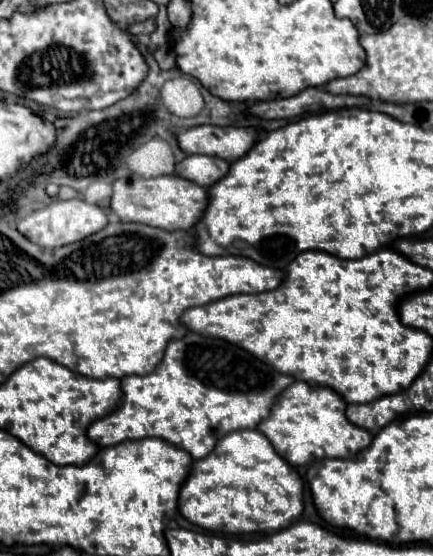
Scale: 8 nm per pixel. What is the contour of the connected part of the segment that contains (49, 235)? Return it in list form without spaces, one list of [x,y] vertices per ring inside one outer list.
[[[75,198],[75,200],[55,200],[49,206],[31,212],[17,224],[17,230],[21,230],[25,238],[29,238],[31,242],[37,242],[43,248],[59,248],[59,246],[79,242],[81,238],[87,238],[89,234],[95,234],[97,230],[103,230],[107,222],[109,218],[101,206]]]

